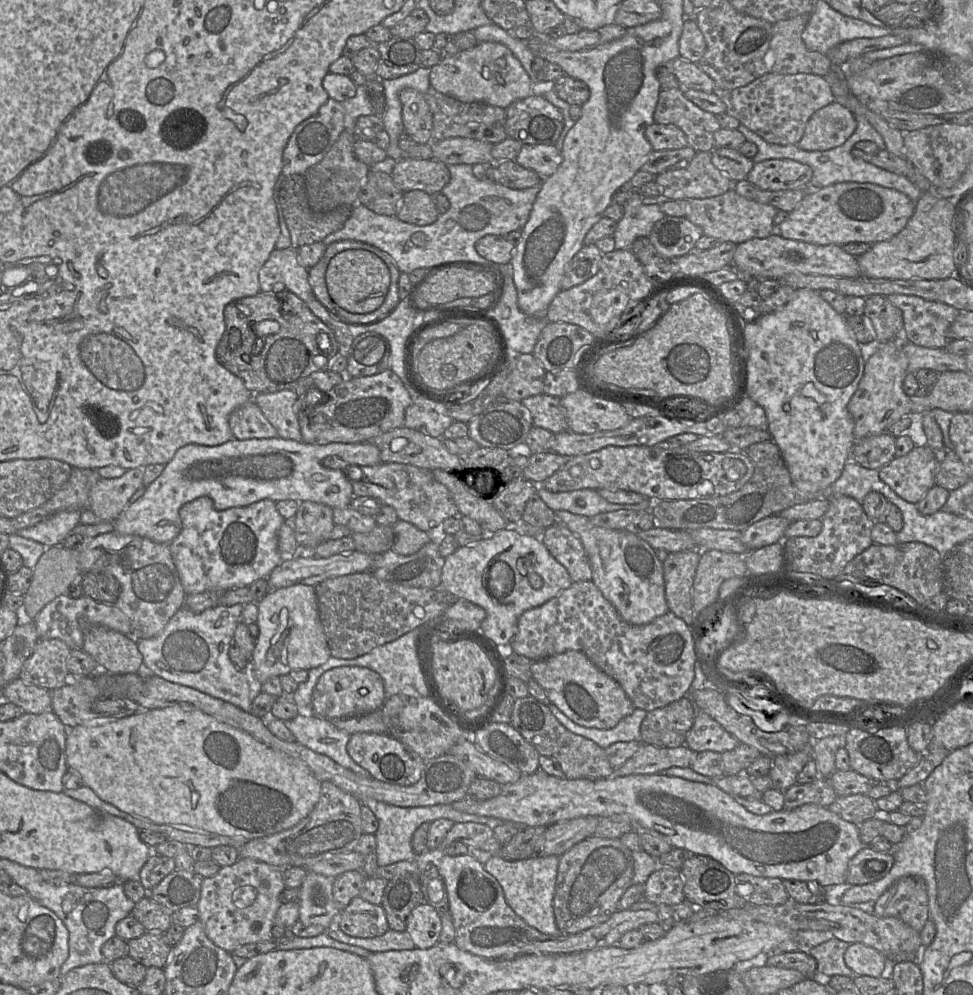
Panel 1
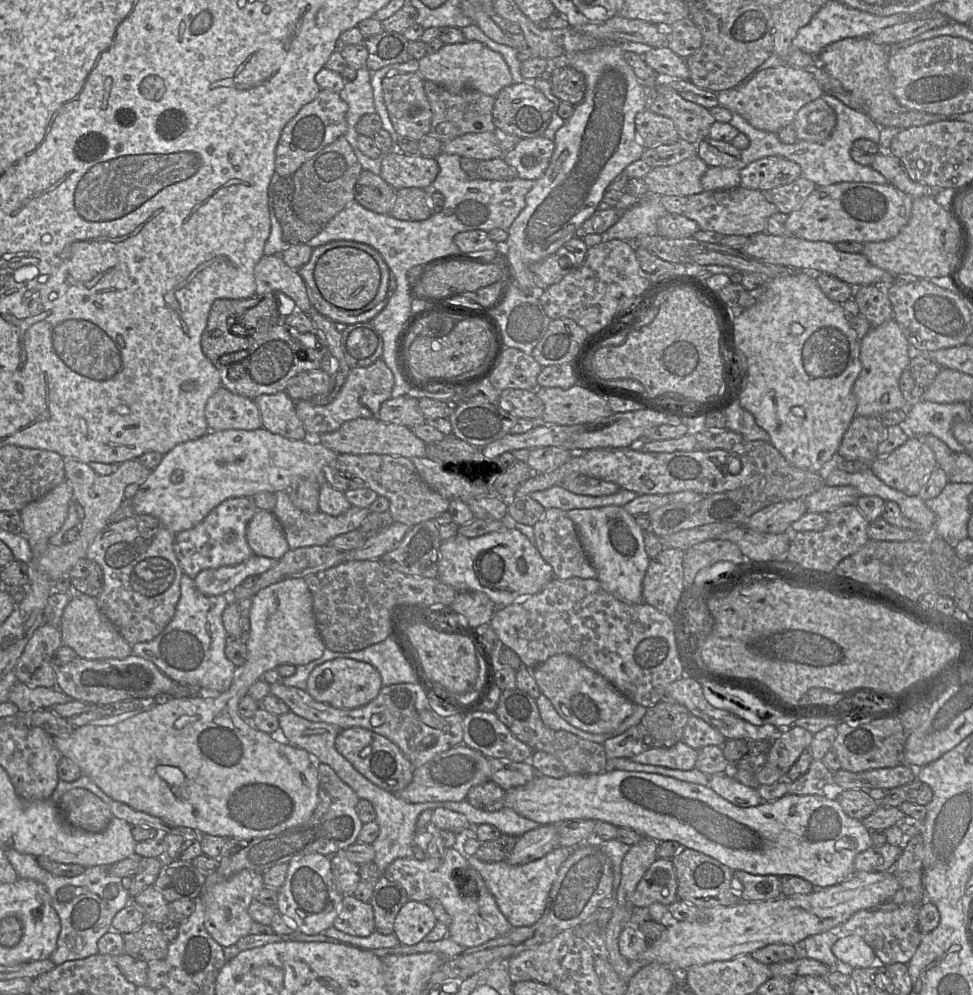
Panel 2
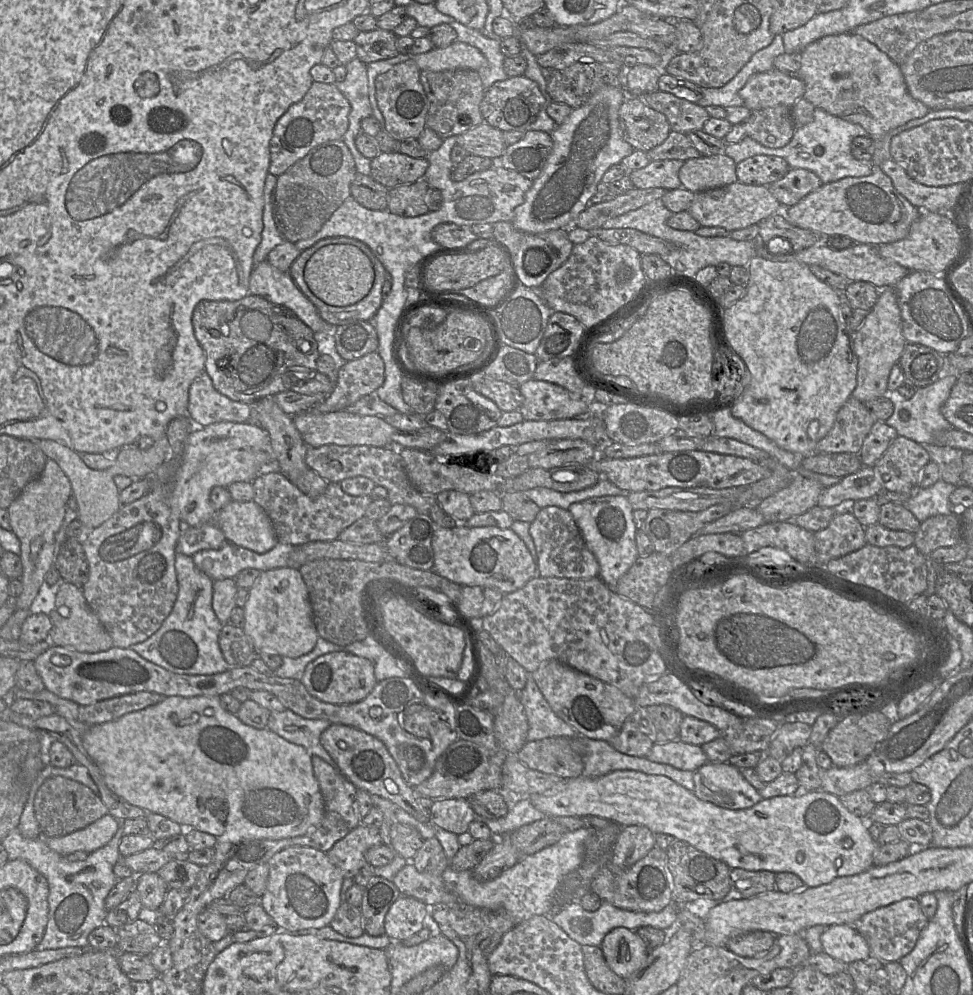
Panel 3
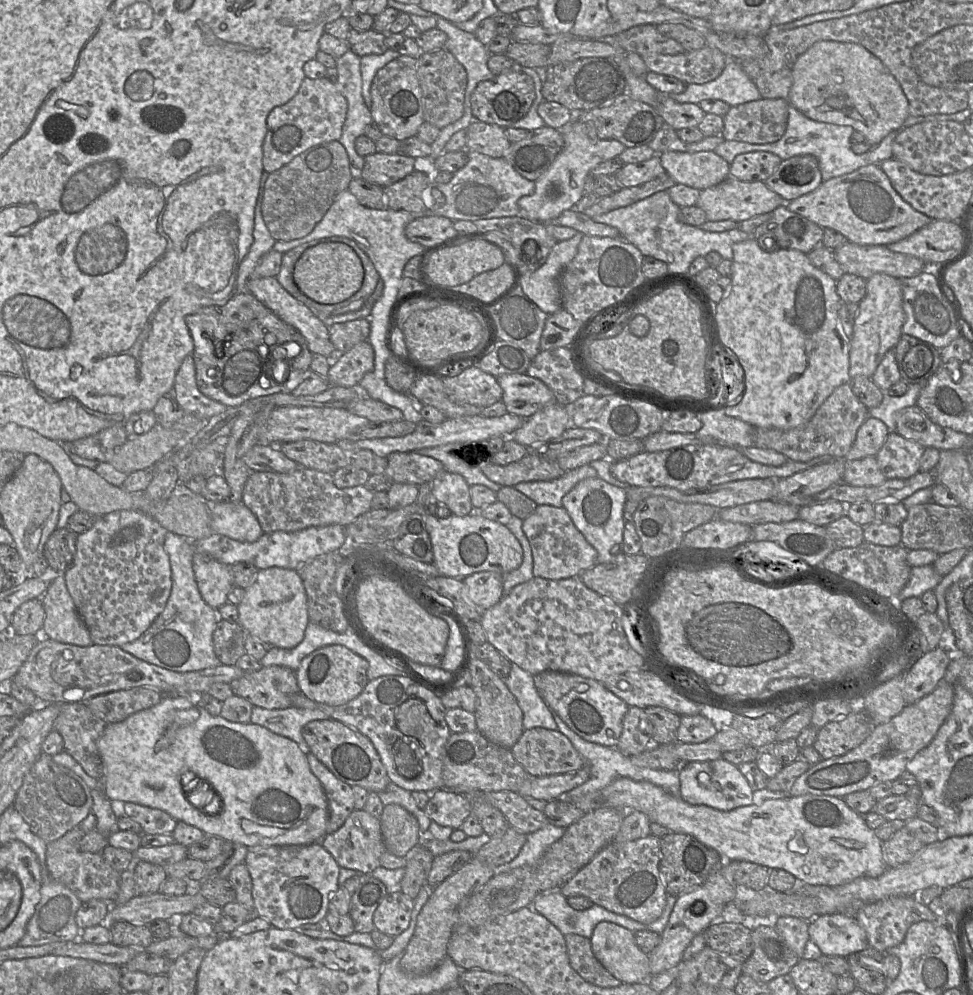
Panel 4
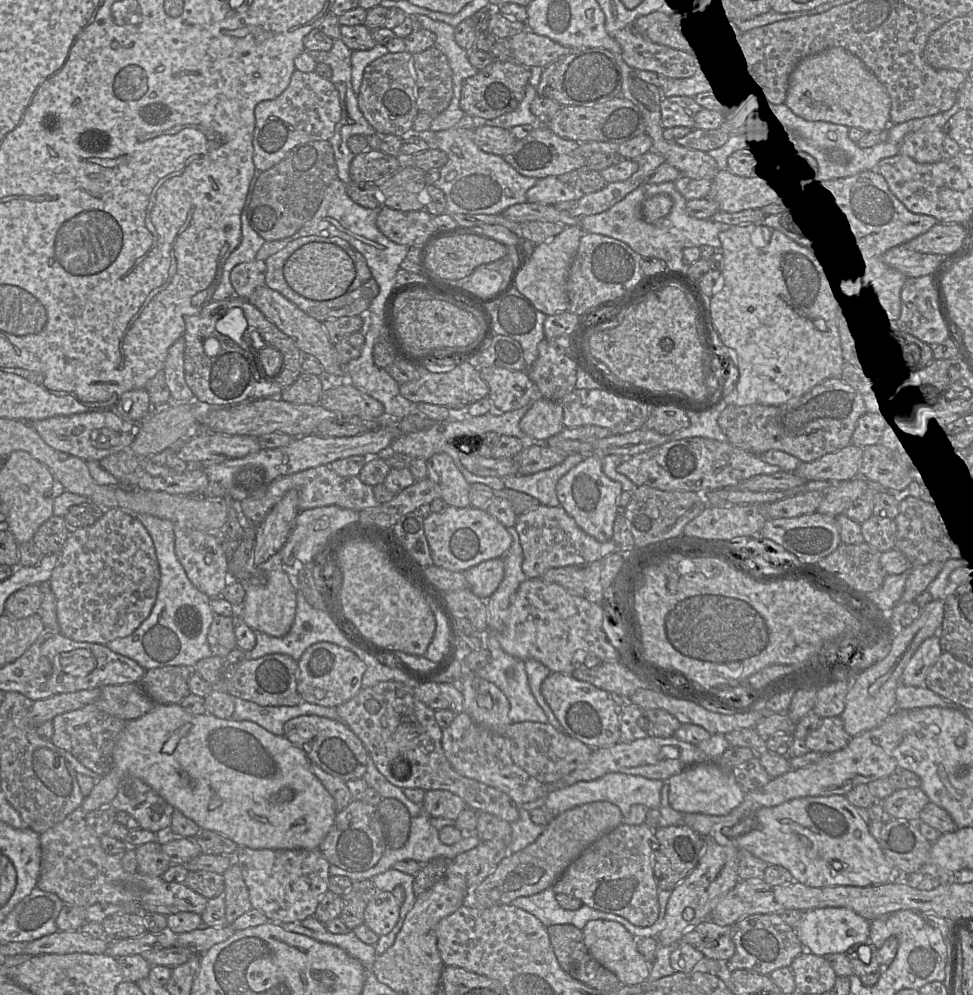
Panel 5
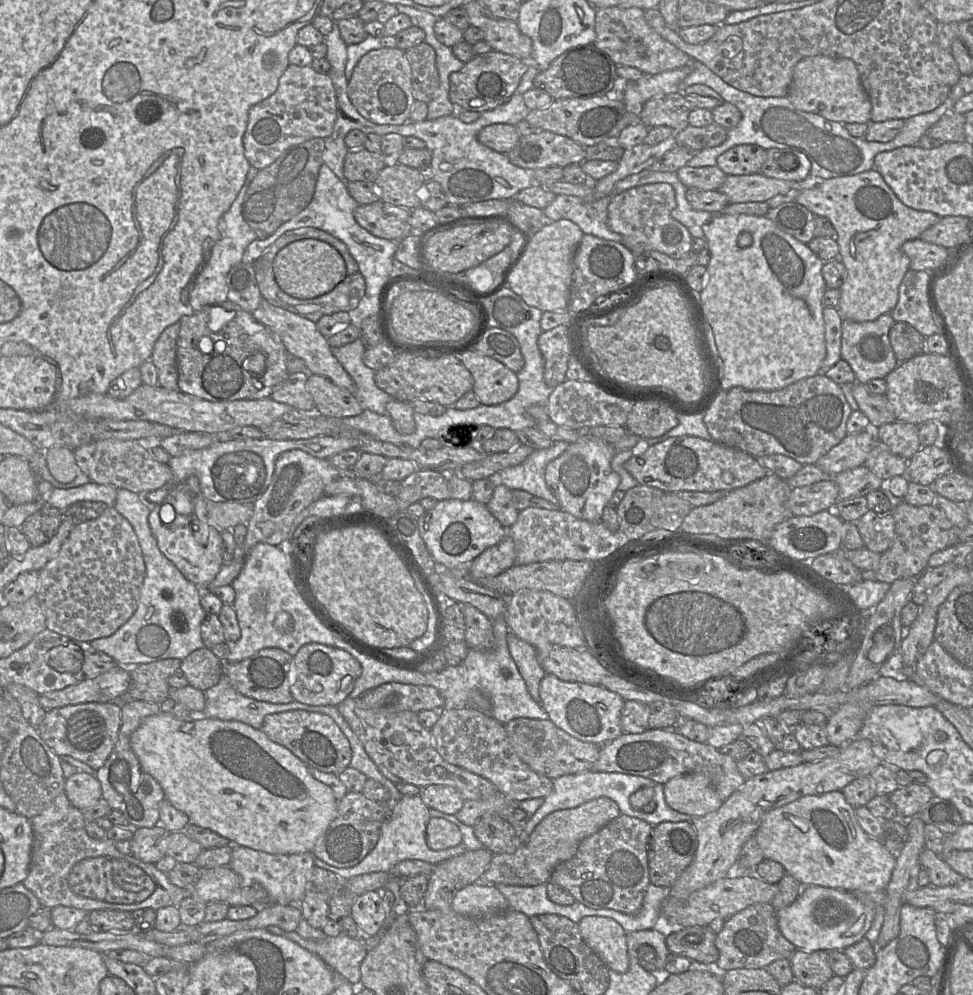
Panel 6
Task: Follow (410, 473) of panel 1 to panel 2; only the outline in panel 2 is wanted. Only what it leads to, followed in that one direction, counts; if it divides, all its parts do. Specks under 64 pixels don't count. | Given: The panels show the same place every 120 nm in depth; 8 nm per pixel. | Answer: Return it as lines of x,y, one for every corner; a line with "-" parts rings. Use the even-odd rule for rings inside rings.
340,453
334,461
324,465
322,471
325,483
341,492
369,488
386,497
393,520
408,527
433,520
449,507
450,500
431,489
421,479
411,459
403,456

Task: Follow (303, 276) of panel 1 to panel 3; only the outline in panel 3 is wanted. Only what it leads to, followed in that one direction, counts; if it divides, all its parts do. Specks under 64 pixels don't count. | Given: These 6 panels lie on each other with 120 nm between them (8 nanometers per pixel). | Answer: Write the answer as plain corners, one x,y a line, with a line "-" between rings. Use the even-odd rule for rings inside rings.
267,260
254,266
249,280
249,294
261,296
292,311
313,332
327,325
314,304
301,292
288,272
282,272

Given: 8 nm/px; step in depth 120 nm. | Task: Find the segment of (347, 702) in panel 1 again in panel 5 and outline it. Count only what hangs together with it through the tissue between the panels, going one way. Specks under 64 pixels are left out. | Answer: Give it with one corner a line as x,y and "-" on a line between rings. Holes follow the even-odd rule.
330,642
311,645
297,664
298,693
305,702
324,707
336,707
353,698
362,688
362,678
367,668
355,653

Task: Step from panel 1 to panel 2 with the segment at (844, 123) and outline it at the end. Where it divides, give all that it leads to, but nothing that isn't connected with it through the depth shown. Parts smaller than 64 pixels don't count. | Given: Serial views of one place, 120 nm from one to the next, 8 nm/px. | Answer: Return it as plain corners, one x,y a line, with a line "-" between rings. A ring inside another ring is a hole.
821,98
801,107
792,122
797,140
820,143
828,139
836,125
835,111

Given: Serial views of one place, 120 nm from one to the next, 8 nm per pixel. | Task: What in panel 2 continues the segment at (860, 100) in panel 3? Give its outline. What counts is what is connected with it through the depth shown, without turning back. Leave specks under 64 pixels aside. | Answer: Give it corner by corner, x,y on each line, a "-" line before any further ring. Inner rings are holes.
869,37
846,38
824,48
817,56
817,62
843,87
853,95
868,102
869,107
879,107
884,111
904,109
892,93
892,79
888,70
890,46
876,44

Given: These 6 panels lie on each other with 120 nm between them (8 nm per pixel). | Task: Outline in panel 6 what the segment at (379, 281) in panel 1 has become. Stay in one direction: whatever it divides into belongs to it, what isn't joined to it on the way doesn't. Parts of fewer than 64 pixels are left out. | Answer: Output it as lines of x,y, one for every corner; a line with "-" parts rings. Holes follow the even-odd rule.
317,239
294,241
281,249
273,263
280,288
294,298
315,298
330,292
347,276
345,261
330,244

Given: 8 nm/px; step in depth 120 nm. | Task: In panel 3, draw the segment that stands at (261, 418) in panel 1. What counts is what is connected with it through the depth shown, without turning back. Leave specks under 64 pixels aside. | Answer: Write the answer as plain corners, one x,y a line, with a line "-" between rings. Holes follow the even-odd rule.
206,372
200,374
189,388
188,417
196,427
219,422
247,423
251,418
251,405
237,402
219,393

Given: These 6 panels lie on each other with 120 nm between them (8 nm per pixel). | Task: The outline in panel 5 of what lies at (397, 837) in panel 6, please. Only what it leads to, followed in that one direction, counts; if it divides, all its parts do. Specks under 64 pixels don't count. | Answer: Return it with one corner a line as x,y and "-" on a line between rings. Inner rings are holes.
422,809
418,816
411,819
410,832
406,844
399,849
392,849
387,847
380,860
372,868
360,872
350,872
331,864
329,867
330,876
344,876
350,878
353,882
361,880
372,880
374,876
392,869
393,865
399,861
414,860
417,861
420,865
423,865
438,857
454,859
459,854
473,849
481,843
477,835
473,833
464,835
459,842
453,845
445,845
440,841
438,830
436,830
430,823
430,819
431,816

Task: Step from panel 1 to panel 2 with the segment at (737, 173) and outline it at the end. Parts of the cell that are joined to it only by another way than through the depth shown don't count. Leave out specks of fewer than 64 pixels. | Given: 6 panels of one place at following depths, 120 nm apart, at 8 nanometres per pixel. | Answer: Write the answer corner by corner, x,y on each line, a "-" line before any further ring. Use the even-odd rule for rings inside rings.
707,137
697,144
696,149
697,156
708,167
737,167
740,171
742,167
746,166
741,164
741,151
730,142
718,141

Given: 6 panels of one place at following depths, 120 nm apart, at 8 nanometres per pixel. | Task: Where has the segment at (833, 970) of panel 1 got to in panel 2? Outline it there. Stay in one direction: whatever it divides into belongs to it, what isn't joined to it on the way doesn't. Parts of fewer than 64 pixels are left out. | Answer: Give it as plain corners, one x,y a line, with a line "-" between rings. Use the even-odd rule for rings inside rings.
839,929
809,936
798,946
799,956
818,960
830,969
841,969
839,960
832,952
833,945
841,936
842,932

